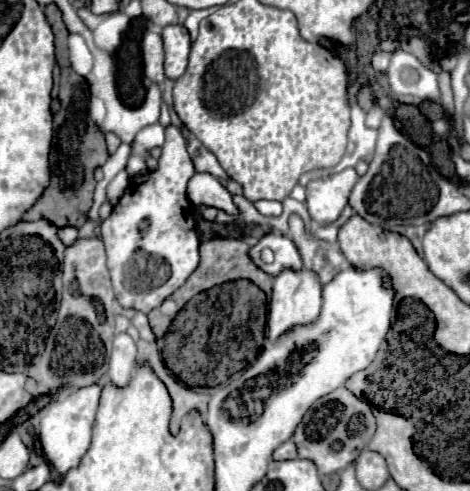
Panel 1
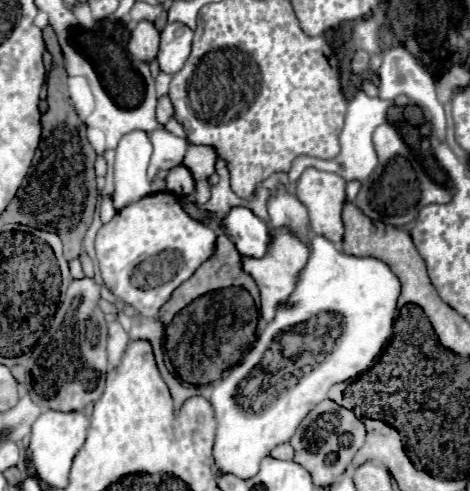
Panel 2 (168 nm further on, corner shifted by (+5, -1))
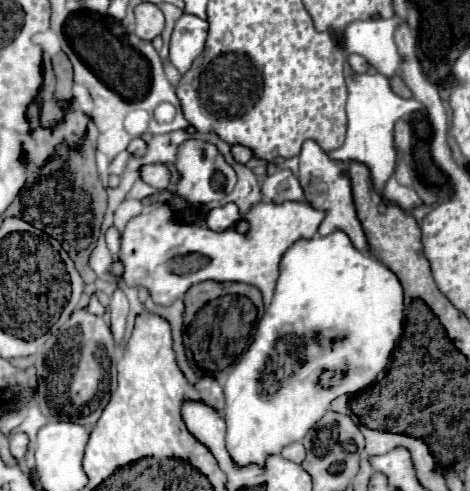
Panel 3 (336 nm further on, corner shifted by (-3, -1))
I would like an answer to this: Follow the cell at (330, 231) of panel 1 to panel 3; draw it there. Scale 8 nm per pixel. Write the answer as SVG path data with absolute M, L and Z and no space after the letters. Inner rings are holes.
M334 231L326 237L314 235L312 239L298 239L292 243L280 259L280 275L272 303L260 317L248 351L234 363L224 385L226 449L234 463L262 465L266 457L280 453L284 445L302 441L304 435L324 417L336 397L360 393L368 385L376 383L402 338L404 319L404 293L398 277L372 255L360 253L346 233ZM288 335L304 341L298 353L300 363L294 367L292 375L270 393L262 381L266 359L274 345Z

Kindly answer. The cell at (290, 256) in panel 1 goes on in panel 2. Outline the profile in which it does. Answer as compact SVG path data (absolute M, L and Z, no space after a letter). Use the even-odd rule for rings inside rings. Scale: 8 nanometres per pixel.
M234 207L222 219L222 227L228 235L234 237L240 255L260 259L268 253L268 243L272 243L272 229L250 209Z

